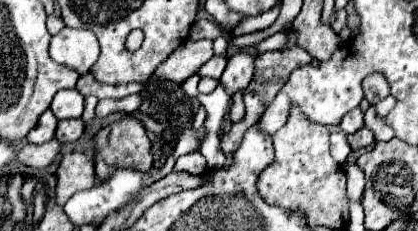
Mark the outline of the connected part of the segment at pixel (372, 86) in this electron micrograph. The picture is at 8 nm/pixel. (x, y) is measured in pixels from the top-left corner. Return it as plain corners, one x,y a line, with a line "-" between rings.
372,73
370,77
366,77
362,81
362,89
364,89
364,95
366,95
366,99
370,103
378,103
380,99
384,99
384,97
390,95
388,81
380,73

